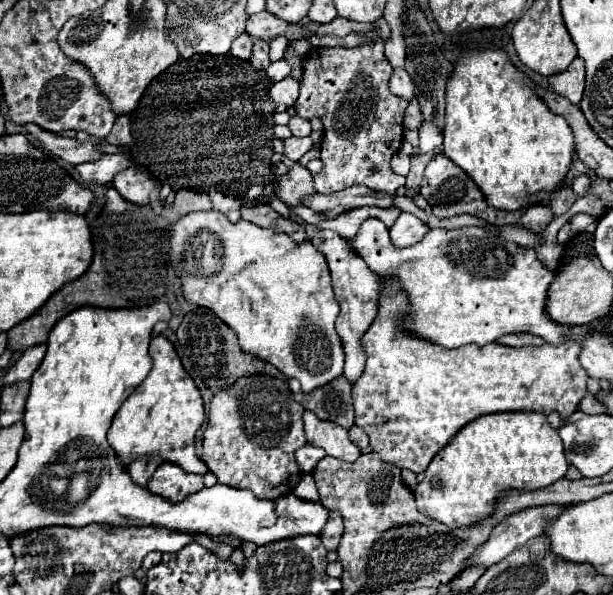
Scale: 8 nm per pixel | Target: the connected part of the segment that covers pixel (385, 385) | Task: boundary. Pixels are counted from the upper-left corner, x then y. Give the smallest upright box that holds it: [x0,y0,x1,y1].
[353,283,587,473]

